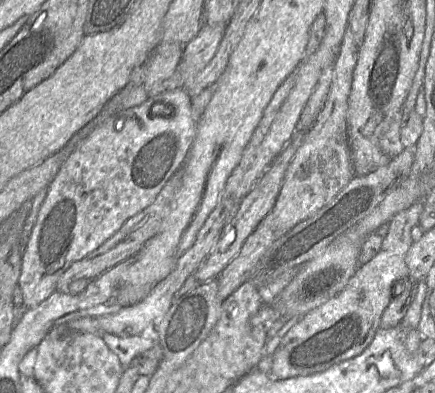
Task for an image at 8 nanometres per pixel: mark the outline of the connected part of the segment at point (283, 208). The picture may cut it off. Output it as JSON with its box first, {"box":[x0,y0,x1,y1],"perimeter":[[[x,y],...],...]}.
{"box":[218,25,360,301],"perimeter":[[[349,25],[346,28],[339,54],[333,65],[333,76],[328,98],[317,121],[308,130],[302,144],[290,162],[282,188],[271,212],[247,238],[240,252],[218,275],[218,296],[224,301],[239,288],[253,272],[266,252],[296,225],[312,217],[329,204],[353,179],[351,151],[347,132],[348,98],[353,71],[359,57],[360,47]]]}

